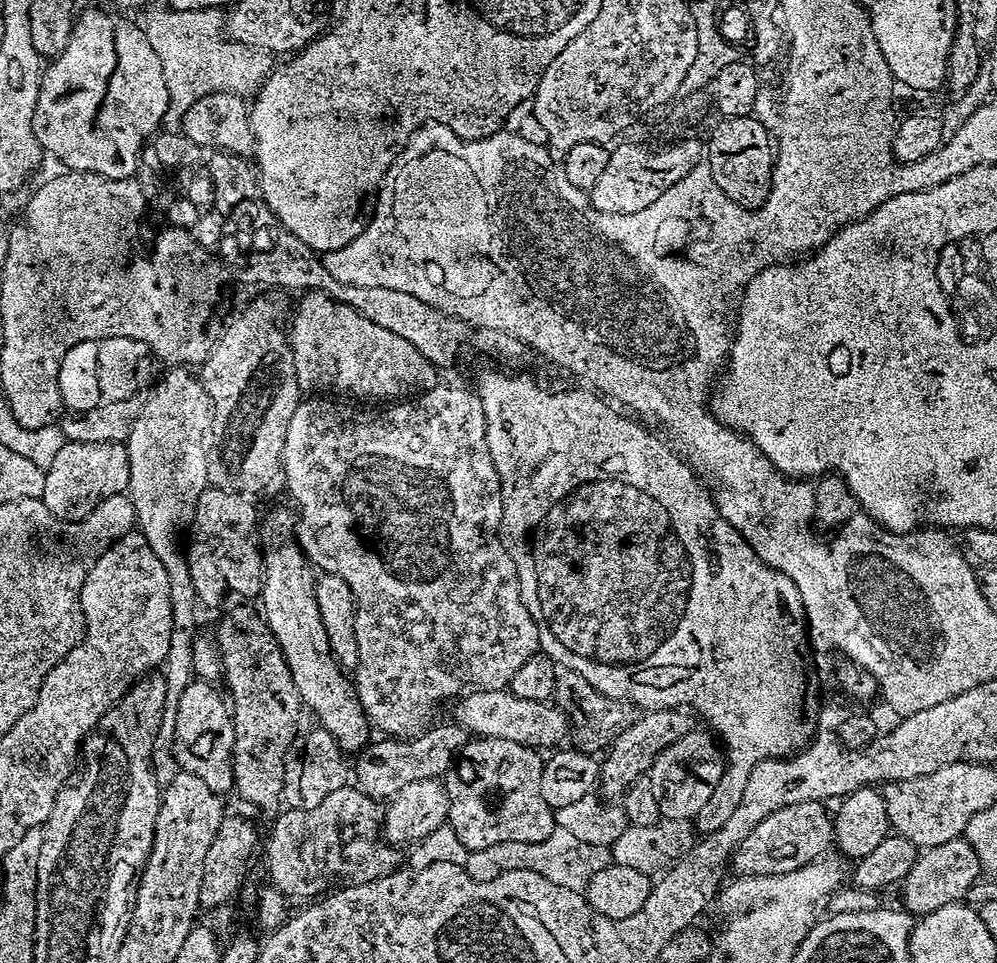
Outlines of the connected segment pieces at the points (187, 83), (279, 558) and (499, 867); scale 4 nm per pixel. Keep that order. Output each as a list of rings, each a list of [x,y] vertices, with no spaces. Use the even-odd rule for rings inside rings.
[[[167,7],[152,8],[142,19],[150,47],[162,61],[162,74],[166,78],[168,105],[163,127],[175,129],[184,111],[207,92],[259,92],[270,71],[269,57],[246,44],[237,44],[226,35],[226,16],[219,8],[209,12],[174,12]]]
[[[276,508],[265,520],[263,517],[258,539],[264,557],[264,582],[258,600],[264,603],[264,621],[284,654],[294,686],[298,686],[301,705],[320,719],[317,720],[319,727],[334,734],[334,742],[338,742],[345,754],[359,753],[370,743],[370,721],[356,693],[355,683],[332,653],[330,638],[326,638],[326,626],[322,626],[316,597],[318,576],[299,545],[294,528],[292,532],[291,514],[284,508]]]
[[[556,827],[550,838],[542,842],[498,842],[498,846],[486,846],[486,850],[469,852],[462,866],[466,874],[474,878],[474,882],[490,882],[490,878],[498,878],[498,874],[506,874],[510,870],[534,870],[534,874],[542,874],[542,878],[558,886],[579,892],[587,888],[594,874],[609,863],[608,848],[590,846],[590,842],[581,842],[576,835]]]

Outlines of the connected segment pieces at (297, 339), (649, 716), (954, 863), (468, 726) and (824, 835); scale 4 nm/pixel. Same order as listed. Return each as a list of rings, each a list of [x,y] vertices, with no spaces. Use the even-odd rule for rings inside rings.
[[[305,292],[299,300],[300,305],[297,308],[295,305],[290,316],[290,343],[294,354],[294,370],[301,389],[308,391],[309,388],[312,394],[339,394],[344,398],[365,396],[368,402],[392,402],[436,387],[436,365],[418,354],[418,350],[406,342],[406,338],[398,338],[398,334],[370,322],[370,318],[362,318],[362,314],[332,300],[324,292]]]
[[[663,708],[657,712],[645,711],[632,725],[629,723],[621,727],[603,753],[605,756],[604,765],[600,768],[600,780],[598,776],[598,788],[599,784],[601,788],[599,791],[608,798],[623,797],[624,792],[635,780],[651,773],[652,763],[658,758],[658,754],[662,754],[662,750],[666,750],[666,746],[678,742],[678,738],[693,731],[692,720],[694,721],[694,716],[691,711],[682,708]]]
[[[957,838],[942,842],[942,846],[925,848],[919,853],[914,866],[910,867],[910,872],[903,878],[903,911],[919,918],[947,904],[963,901],[967,890],[978,883],[981,876],[980,859],[978,854],[974,854],[974,846],[970,846],[967,838]]]
[[[499,688],[485,692],[469,692],[455,701],[455,723],[465,728],[473,737],[506,738],[506,742],[525,744],[537,750],[551,749],[564,735],[570,732],[570,716],[567,711],[555,708],[552,702],[530,702],[528,698],[518,698],[511,692]]]
[[[819,800],[798,802],[794,806],[774,810],[770,818],[762,818],[762,822],[758,822],[758,826],[754,826],[754,830],[750,830],[747,838],[737,846],[730,861],[731,871],[736,871],[737,877],[790,874],[790,870],[798,870],[821,859],[834,844],[833,817],[824,808],[827,807]]]

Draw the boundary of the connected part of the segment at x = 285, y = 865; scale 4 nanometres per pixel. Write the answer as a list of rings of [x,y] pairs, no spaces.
[[[355,786],[334,790],[334,794],[330,794],[319,806],[313,806],[310,810],[288,808],[281,811],[271,821],[273,824],[268,836],[266,832],[268,876],[272,879],[269,880],[271,887],[277,888],[288,898],[292,896],[316,898],[327,893],[335,885],[332,884],[335,880],[340,886],[365,884],[378,878],[386,878],[391,872],[397,871],[402,864],[402,852],[399,847],[389,844],[382,835],[384,813],[385,809],[373,796],[367,796],[361,788]]]

